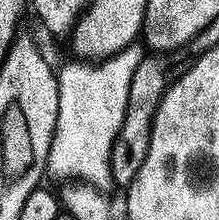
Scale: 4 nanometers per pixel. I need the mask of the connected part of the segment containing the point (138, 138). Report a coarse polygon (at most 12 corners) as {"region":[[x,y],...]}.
{"region":[[191,46],[145,54],[112,147],[127,188],[148,152],[165,93],[194,62]]}

